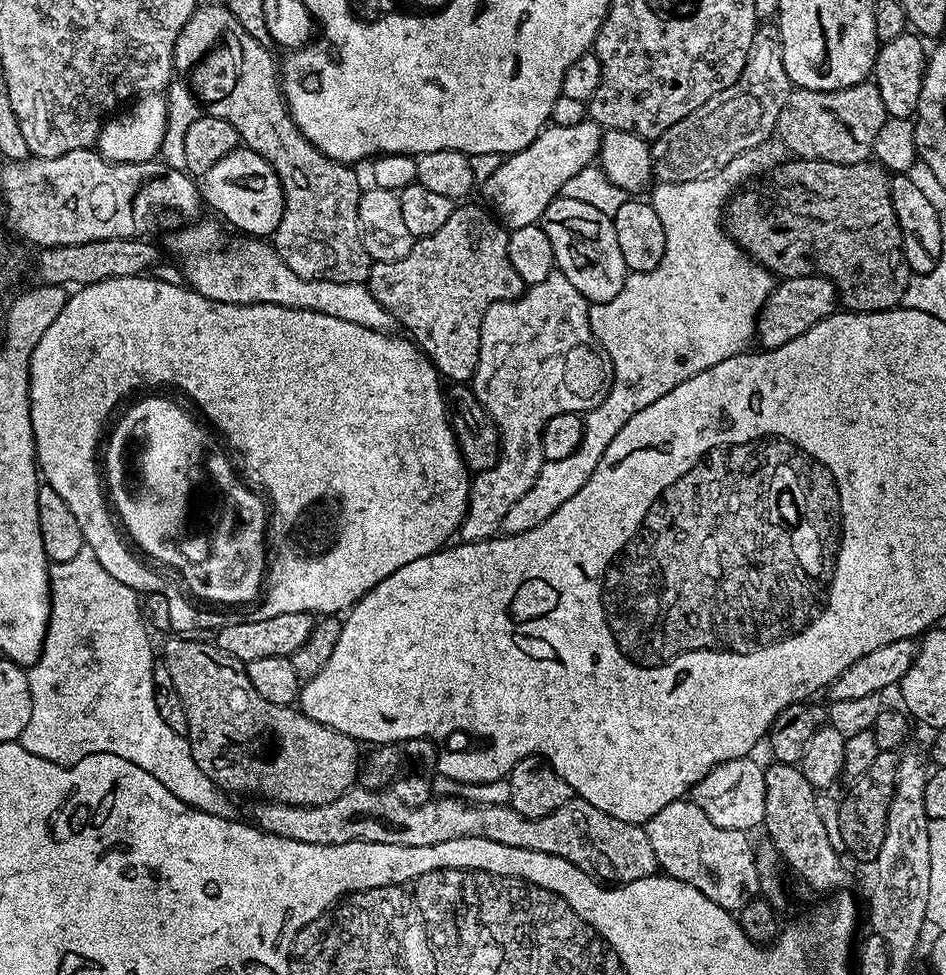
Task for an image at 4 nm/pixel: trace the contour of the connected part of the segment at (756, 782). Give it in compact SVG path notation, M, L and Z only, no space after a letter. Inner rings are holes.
M743 756L737 760L722 762L714 766L714 770L710 770L710 774L706 774L706 778L702 778L702 782L692 788L691 800L696 803L698 810L705 812L710 822L714 822L714 826L751 833L752 828L759 829L763 825L766 814L765 769L752 759L756 758Z

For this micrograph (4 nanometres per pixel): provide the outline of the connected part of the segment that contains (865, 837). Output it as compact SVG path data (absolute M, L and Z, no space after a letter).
M880 752L878 758L874 758L874 763L866 769L866 774L851 781L849 788L852 789L845 794L840 807L835 809L840 831L839 843L843 851L848 851L856 860L875 861L878 850L882 850L882 838L886 838L886 818L894 798L899 765L900 756L896 752Z

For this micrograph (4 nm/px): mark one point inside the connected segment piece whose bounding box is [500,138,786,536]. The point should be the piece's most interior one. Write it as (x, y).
(699, 306)

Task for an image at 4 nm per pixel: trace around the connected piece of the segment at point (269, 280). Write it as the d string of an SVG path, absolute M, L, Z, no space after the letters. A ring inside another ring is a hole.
M197 219L195 222L188 222L185 228L180 228L168 240L168 248L173 252L175 259L178 261L180 268L183 269L184 279L191 287L195 288L198 294L202 294L206 298L210 298L214 302L230 302L231 304L277 304L278 306L290 306L300 310L314 310L318 314L330 314L330 318L342 318L342 322L354 322L357 326L366 326L370 330L378 330L379 332L392 332L397 327L394 317L390 314L390 310L386 310L386 306L382 306L382 302L378 302L378 298L374 298L374 294L370 294L367 283L359 284L358 282L326 282L325 280L307 280L298 274L294 274L294 270L290 270L290 266L286 266L286 262L282 262L282 258L276 253L275 247L267 239L264 238L245 238L240 234L231 234L227 236L223 232L225 229L221 227L215 219L204 220Z

